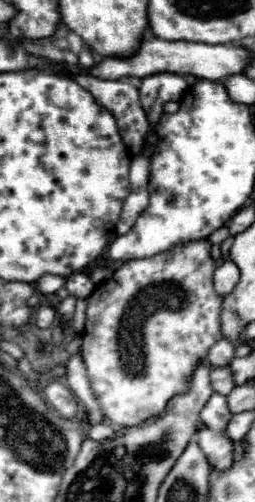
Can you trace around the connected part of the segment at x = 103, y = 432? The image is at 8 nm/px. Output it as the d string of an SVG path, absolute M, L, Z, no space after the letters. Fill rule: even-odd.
M103 422L103 424L91 426L89 432L87 432L87 436L93 438L93 440L97 440L97 442L103 442L103 440L107 440L113 432L115 432L115 428L113 428L111 424L105 424L105 422Z

